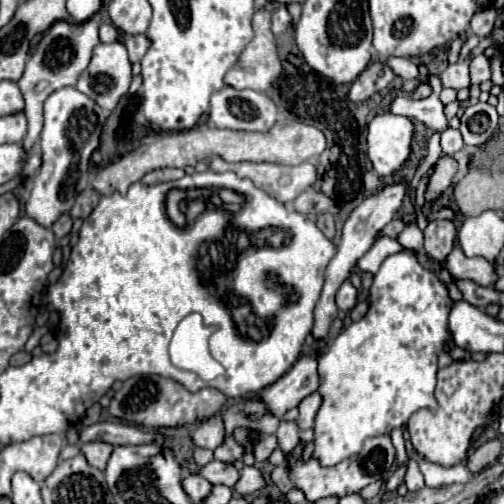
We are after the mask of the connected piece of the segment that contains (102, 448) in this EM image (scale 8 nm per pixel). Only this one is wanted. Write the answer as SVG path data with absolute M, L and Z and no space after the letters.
M88 442L88 444L82 446L82 452L88 458L90 466L94 466L98 470L104 470L106 462L108 462L108 458L112 454L112 448L114 446L106 444L106 442Z

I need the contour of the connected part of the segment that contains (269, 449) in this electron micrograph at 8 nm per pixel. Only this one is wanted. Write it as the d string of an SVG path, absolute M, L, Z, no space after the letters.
M274 434L262 436L262 438L256 442L256 446L254 446L254 458L256 458L256 462L268 460L268 456L270 456L276 448L278 448L278 440L276 440Z

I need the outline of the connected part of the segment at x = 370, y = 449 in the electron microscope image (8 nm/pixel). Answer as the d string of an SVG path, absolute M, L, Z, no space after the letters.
M386 434L366 440L358 456L352 456L352 458L340 462L338 466L322 466L316 458L304 460L302 452L304 452L304 444L298 444L286 456L286 468L288 468L288 476L294 484L294 488L302 490L306 500L310 500L310 502L316 502L316 500L328 498L328 496L344 496L344 494L350 494L350 492L358 492L372 482L386 480L388 474L392 472L394 454L396 454L396 450L390 442L390 436L386 436Z

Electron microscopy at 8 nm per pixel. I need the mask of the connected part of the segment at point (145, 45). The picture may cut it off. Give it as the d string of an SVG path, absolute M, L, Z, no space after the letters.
M136 34L136 36L126 36L124 44L128 48L128 56L130 62L140 62L146 54L146 50L150 48L150 38L146 38L146 34Z

